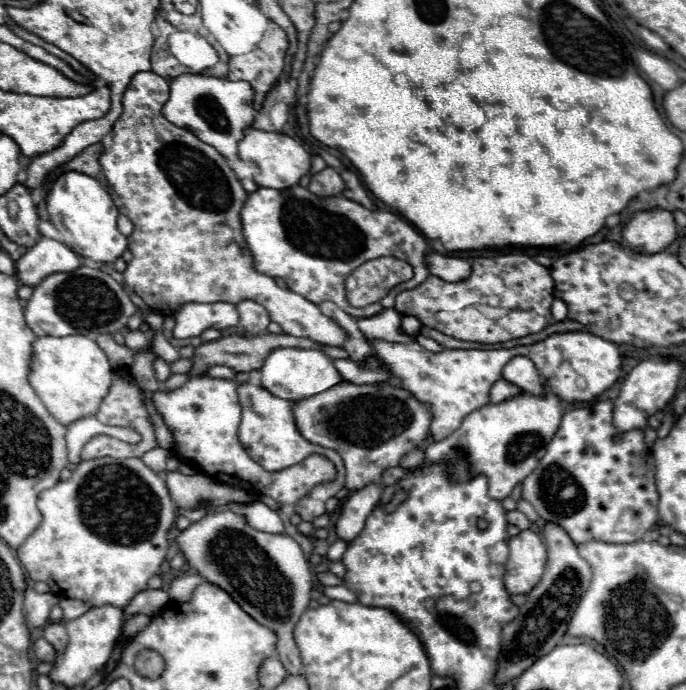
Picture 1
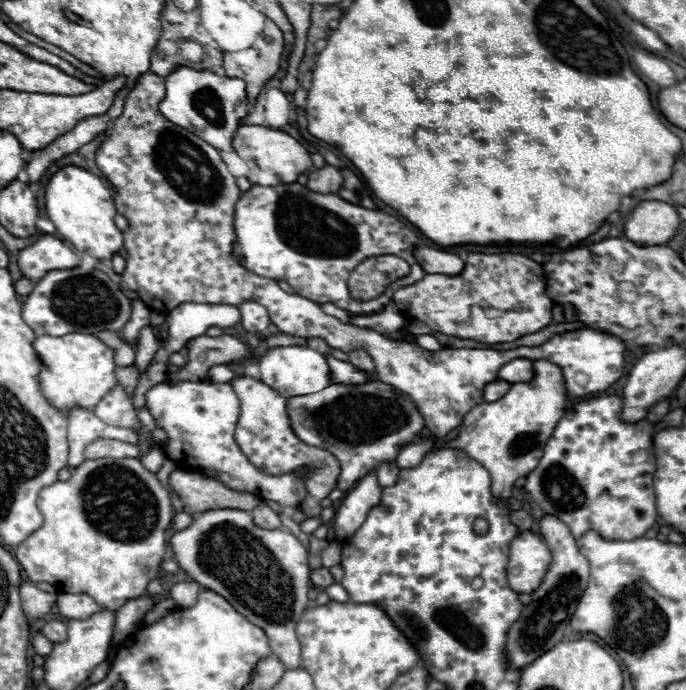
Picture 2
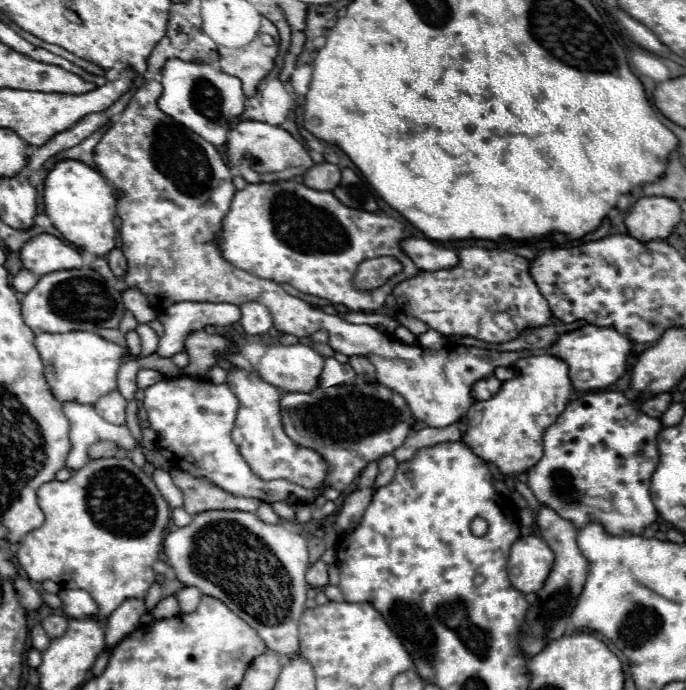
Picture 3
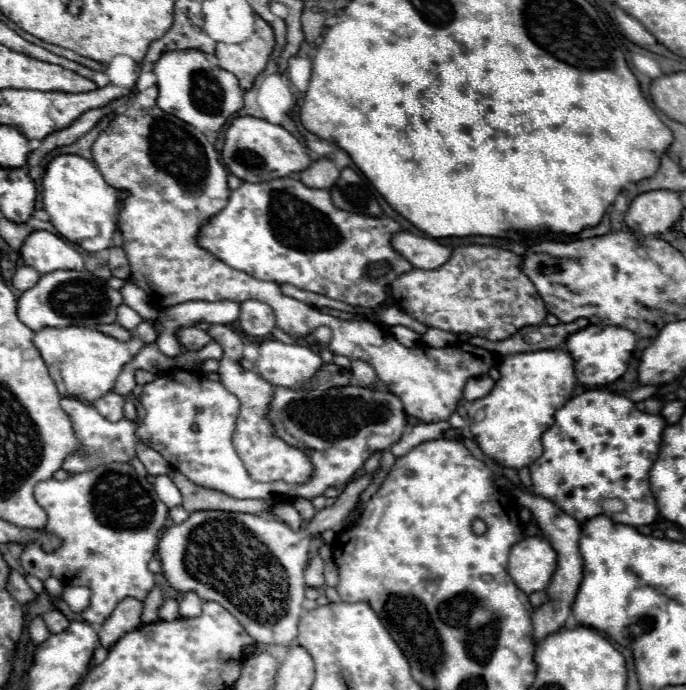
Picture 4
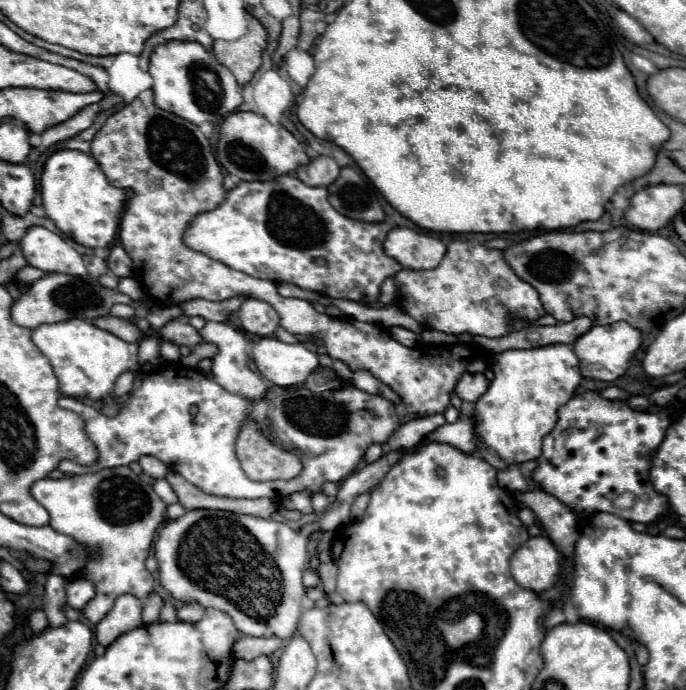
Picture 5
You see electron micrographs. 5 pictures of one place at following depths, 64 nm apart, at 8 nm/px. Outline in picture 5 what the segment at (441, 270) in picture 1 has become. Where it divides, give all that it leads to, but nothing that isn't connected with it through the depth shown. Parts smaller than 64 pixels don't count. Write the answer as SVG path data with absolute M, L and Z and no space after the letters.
M394 228L388 232L384 250L404 268L426 270L440 264L446 252L446 244L436 236L428 236L424 232L416 232L410 228Z

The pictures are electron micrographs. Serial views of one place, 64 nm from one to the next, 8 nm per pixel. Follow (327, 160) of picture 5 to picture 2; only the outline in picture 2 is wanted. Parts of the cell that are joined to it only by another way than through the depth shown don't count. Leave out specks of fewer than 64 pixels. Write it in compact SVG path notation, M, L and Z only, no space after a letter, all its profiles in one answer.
M324 166L320 170L312 170L308 174L308 184L306 184L312 192L320 192L320 194L332 194L338 192L342 186L342 176L340 170L334 166Z

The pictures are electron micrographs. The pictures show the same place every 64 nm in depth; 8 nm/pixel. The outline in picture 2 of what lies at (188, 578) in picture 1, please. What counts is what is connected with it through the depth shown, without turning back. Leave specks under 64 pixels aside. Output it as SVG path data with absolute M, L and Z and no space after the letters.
M184 580L172 586L170 590L170 598L180 606L180 608L190 608L196 602L200 584L196 584L194 580Z

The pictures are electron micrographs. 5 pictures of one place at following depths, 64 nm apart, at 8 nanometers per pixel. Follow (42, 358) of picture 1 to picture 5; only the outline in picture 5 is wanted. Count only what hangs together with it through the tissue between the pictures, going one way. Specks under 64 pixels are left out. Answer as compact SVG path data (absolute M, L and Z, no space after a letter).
M84 317L58 324L42 324L32 332L32 340L50 360L64 396L90 400L106 398L112 394L114 382L124 370L138 370L138 344L124 342L110 332L96 328Z

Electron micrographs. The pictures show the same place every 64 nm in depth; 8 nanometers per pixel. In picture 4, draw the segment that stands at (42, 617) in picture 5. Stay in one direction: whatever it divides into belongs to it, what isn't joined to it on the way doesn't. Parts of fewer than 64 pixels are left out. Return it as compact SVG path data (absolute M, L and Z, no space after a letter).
M34 618L30 622L30 626L28 626L28 632L30 632L30 638L32 638L32 642L36 646L42 644L44 640L48 640L48 636L50 636L50 632L48 632L48 628L46 628L46 624L44 624L42 618Z

